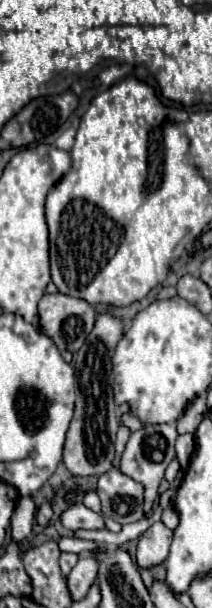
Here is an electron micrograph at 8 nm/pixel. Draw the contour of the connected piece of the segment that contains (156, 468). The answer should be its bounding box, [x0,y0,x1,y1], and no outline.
[118,425,178,509]

